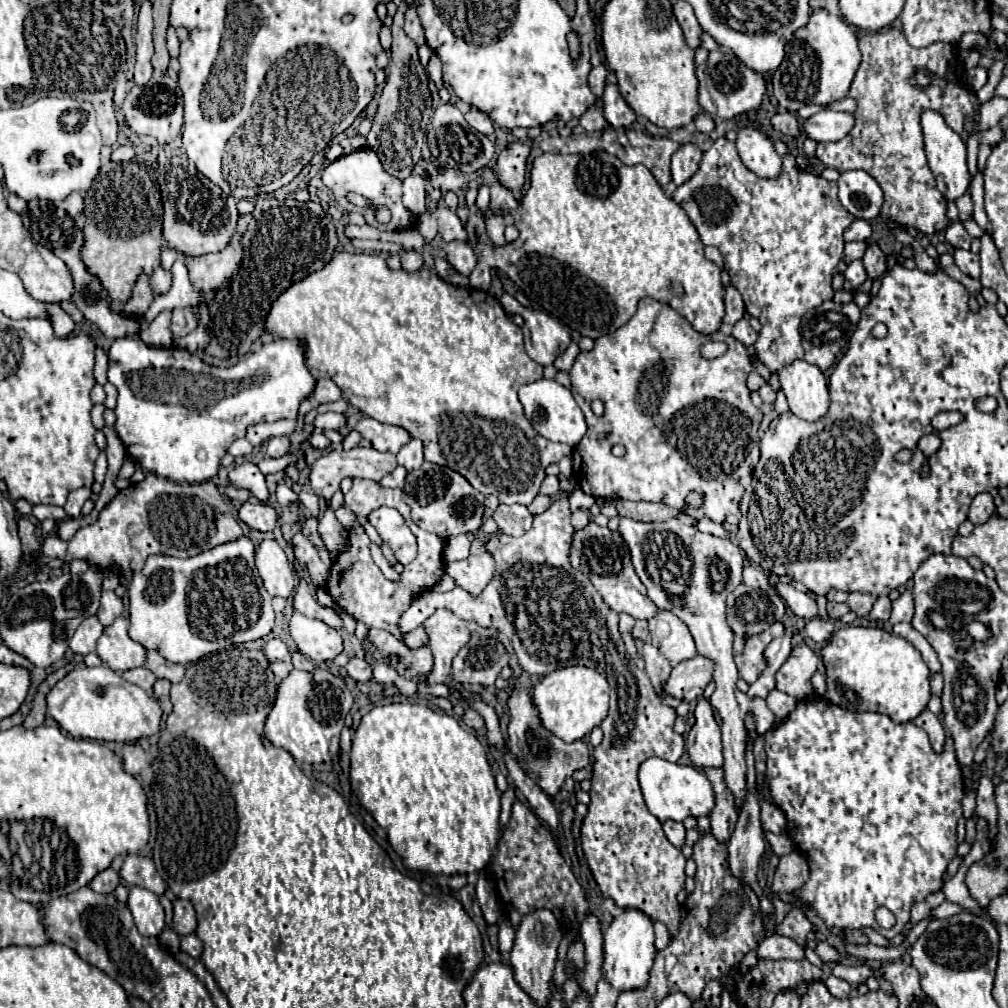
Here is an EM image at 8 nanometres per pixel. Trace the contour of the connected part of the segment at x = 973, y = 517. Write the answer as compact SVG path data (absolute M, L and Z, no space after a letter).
M980 493L974 497L972 505L970 505L970 515L968 519L976 525L976 523L984 523L992 513L996 511L994 507L994 499L990 493Z

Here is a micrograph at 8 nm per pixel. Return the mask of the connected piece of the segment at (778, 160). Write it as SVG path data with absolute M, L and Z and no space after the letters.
M742 127L738 131L736 149L742 163L758 177L774 179L782 173L782 157L774 151L770 139L752 127Z

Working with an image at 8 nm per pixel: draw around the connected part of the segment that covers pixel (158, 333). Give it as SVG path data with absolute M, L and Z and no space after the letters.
M162 311L146 329L142 329L140 339L150 347L170 347L172 345L170 311Z

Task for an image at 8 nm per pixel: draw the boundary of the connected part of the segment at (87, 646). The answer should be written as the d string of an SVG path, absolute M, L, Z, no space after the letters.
M88 617L86 621L82 621L82 625L76 629L74 637L70 639L70 649L74 653L86 655L90 651L96 649L96 639L102 635L102 623L98 621L98 617Z

